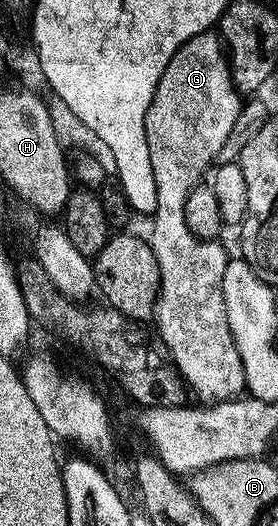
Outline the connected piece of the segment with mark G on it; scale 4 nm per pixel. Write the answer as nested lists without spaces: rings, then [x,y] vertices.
[[[207,31],[189,37],[172,55],[168,67],[164,67],[164,75],[160,75],[160,83],[156,83],[154,98],[144,123],[148,159],[152,159],[152,175],[156,175],[156,211],[152,215],[154,226],[148,232],[148,240],[156,255],[162,280],[152,321],[158,324],[158,333],[166,344],[165,352],[172,358],[182,381],[202,403],[219,403],[237,398],[246,389],[246,376],[224,307],[224,271],[228,254],[222,243],[202,241],[186,226],[186,200],[205,178],[202,176],[206,168],[208,173],[215,164],[219,151],[224,147],[224,139],[232,135],[232,123],[236,123],[243,104],[243,98],[234,88],[234,78],[230,76],[226,46],[217,32]]]

